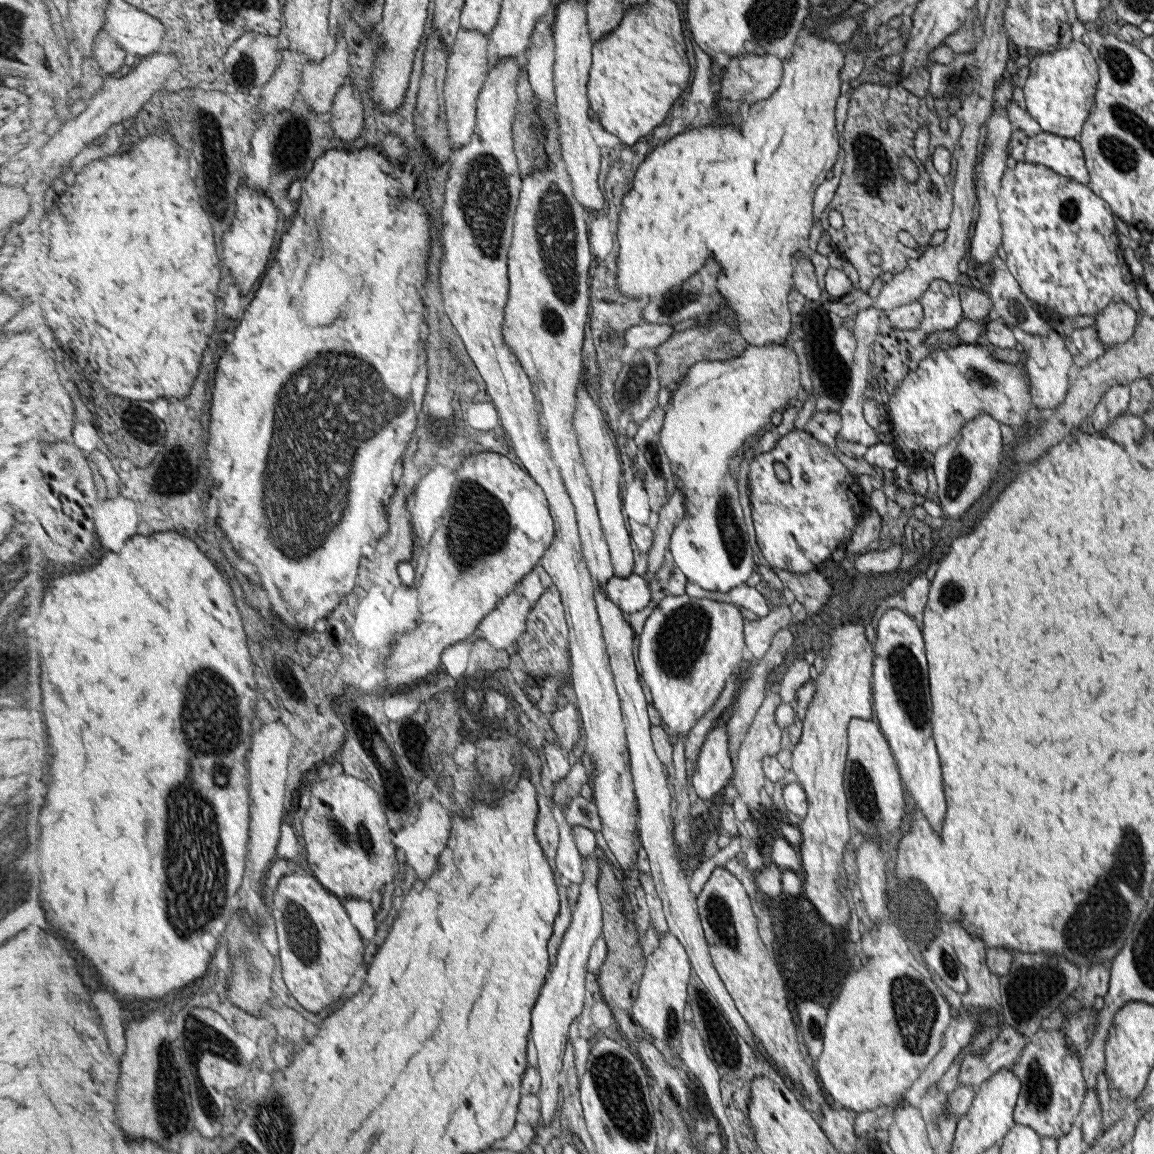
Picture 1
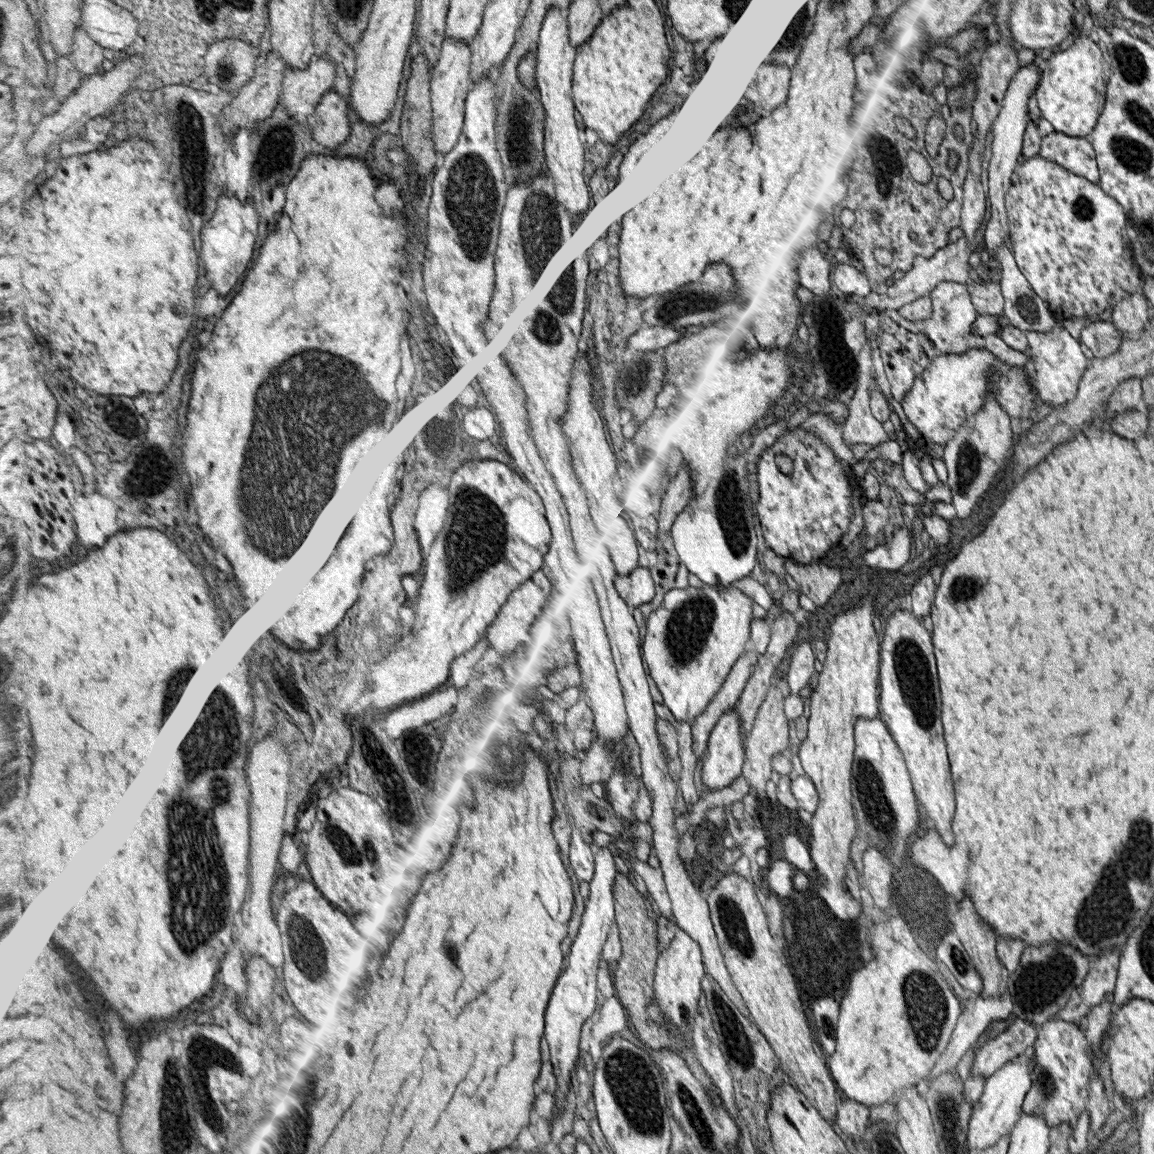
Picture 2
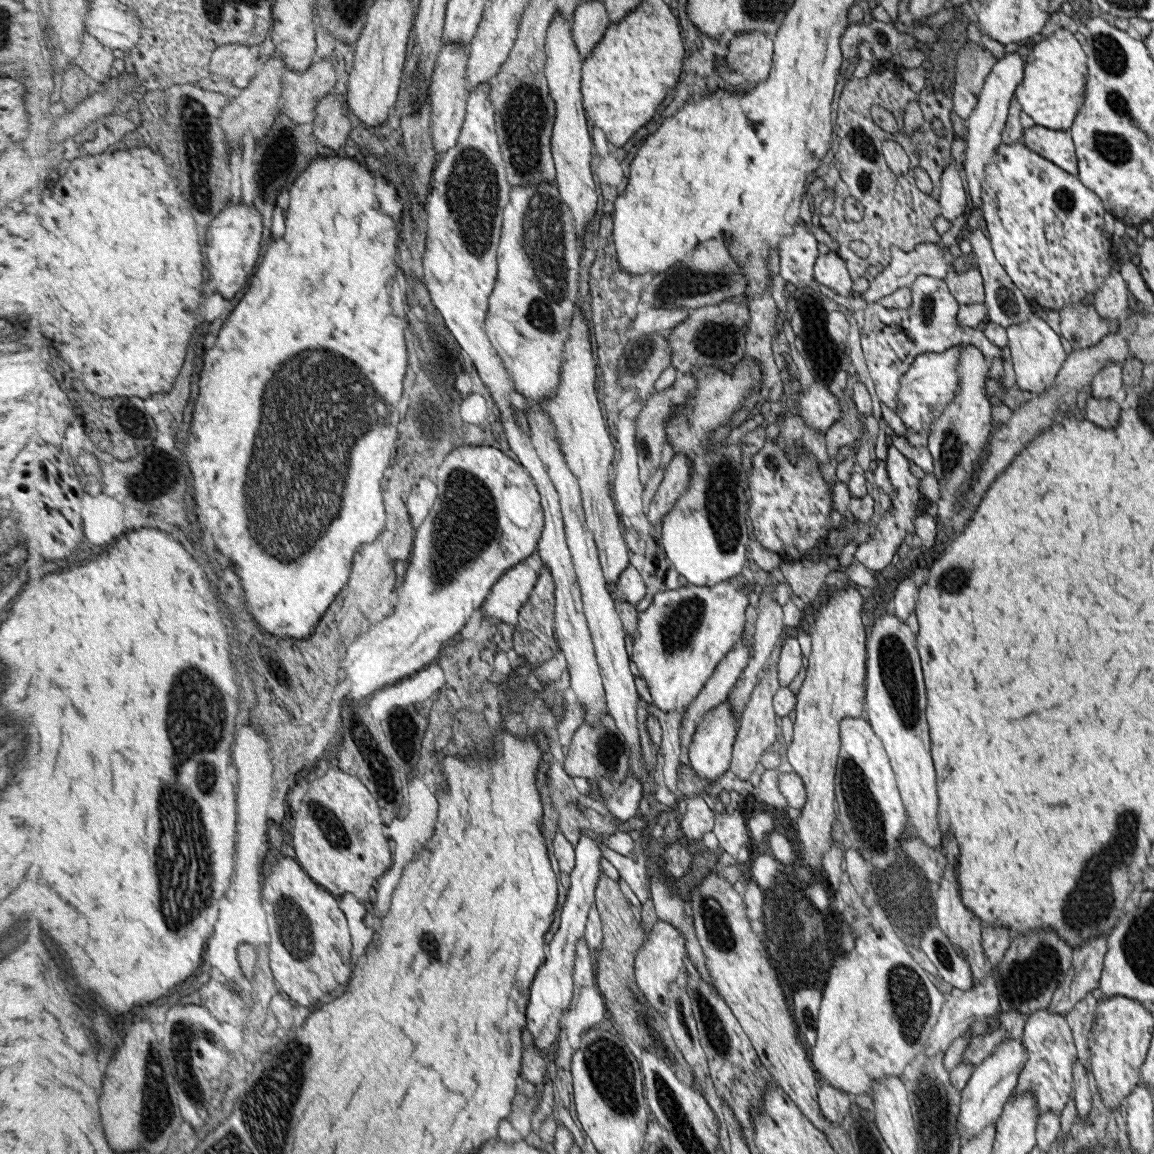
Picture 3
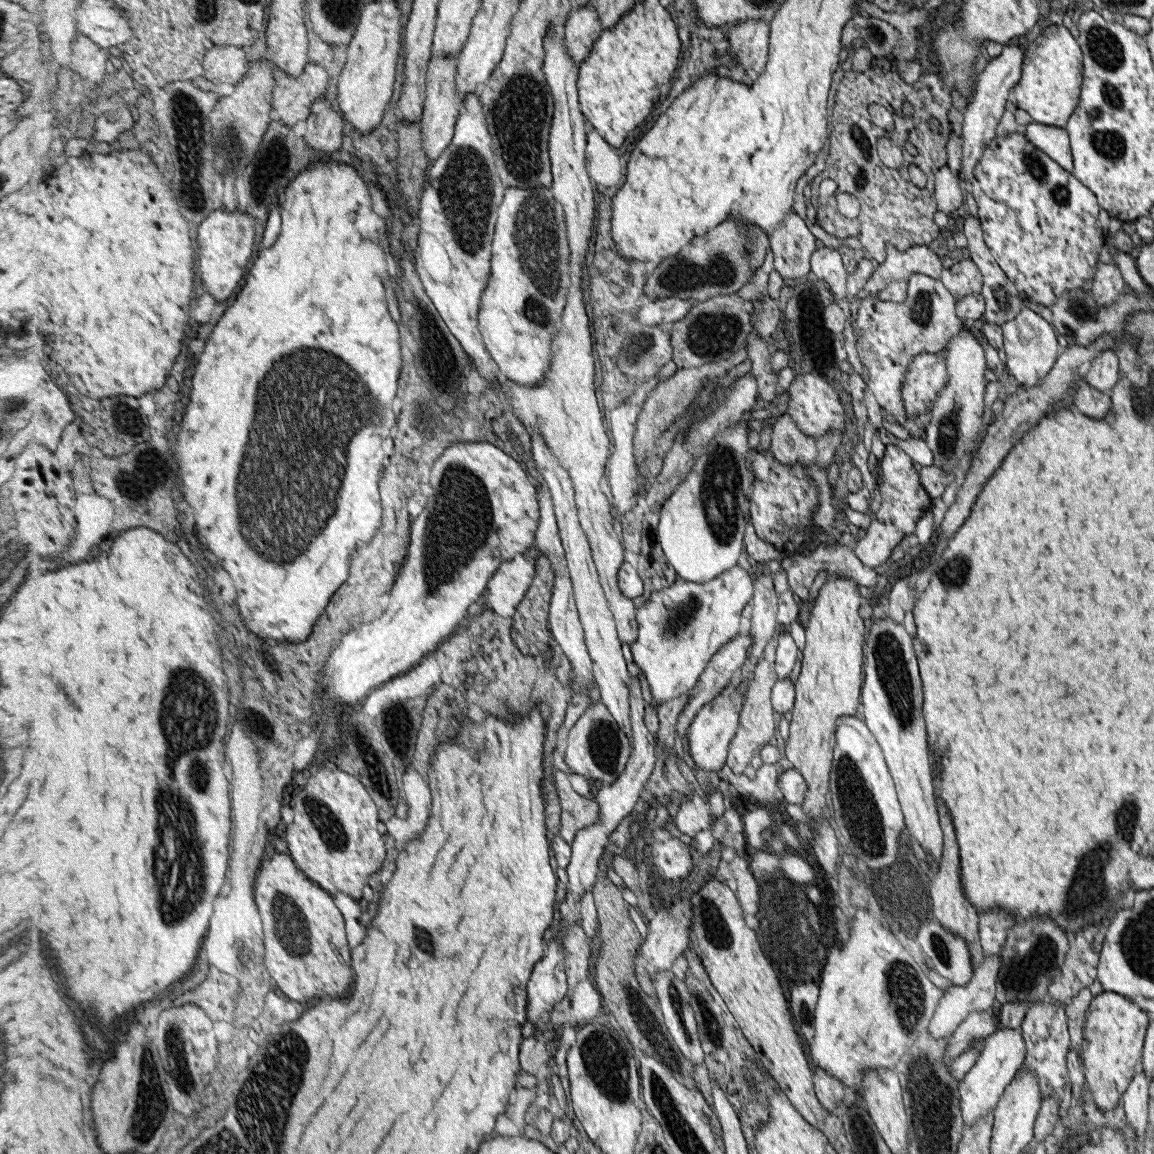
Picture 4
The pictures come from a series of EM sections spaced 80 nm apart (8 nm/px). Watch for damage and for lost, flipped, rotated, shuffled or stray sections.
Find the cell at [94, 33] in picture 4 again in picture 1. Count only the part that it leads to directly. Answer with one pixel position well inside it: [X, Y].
[141, 34]

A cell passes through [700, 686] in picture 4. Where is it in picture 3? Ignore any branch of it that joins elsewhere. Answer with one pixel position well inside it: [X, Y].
[715, 691]

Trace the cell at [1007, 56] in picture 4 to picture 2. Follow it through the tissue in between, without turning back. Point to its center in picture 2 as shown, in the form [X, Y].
[1007, 131]

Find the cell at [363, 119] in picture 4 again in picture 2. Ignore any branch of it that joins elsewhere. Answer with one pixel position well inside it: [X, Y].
[375, 90]

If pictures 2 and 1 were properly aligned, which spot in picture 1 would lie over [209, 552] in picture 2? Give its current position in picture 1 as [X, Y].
[222, 553]

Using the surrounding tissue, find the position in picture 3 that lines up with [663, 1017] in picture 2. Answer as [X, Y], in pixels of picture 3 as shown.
[645, 1012]

